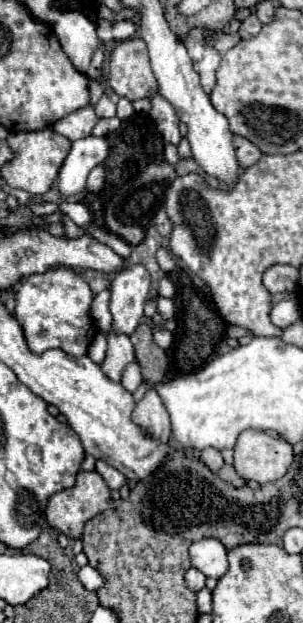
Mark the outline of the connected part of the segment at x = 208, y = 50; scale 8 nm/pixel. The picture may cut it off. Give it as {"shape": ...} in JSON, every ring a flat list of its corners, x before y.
{"shape":[[194,27,182,41,194,61,194,69,200,75,200,85,206,93,216,85,216,71,222,57,240,41,238,33,224,33,216,29]]}

